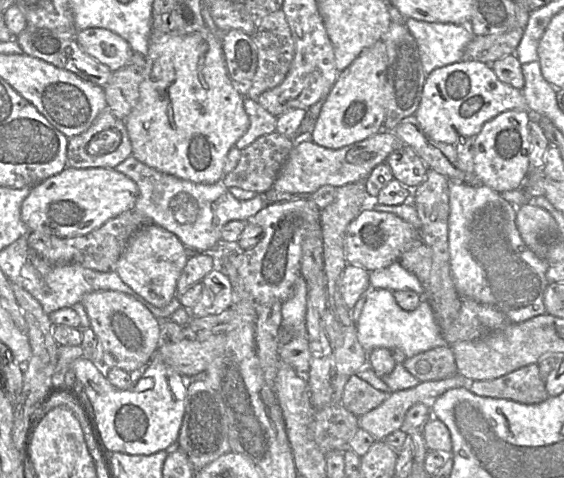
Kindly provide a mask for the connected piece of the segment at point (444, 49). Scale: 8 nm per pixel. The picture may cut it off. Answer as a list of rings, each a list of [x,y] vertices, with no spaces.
[[[406,18],[406,26],[417,43],[426,76],[437,68],[465,61],[465,48],[475,36],[465,27],[450,23]]]

